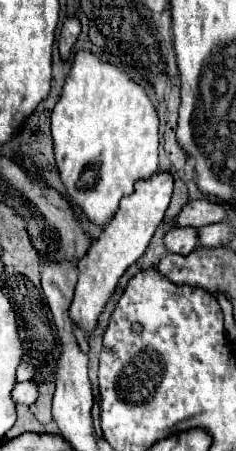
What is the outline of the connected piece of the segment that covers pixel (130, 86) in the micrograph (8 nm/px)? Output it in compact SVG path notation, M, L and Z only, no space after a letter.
M79 49L75 53L71 71L65 77L61 97L51 111L51 133L59 175L67 187L67 193L71 195L73 203L79 203L85 215L99 227L105 227L115 215L121 197L131 195L135 181L147 179L159 169L159 117L155 105L147 97L145 89L121 67L87 49Z

